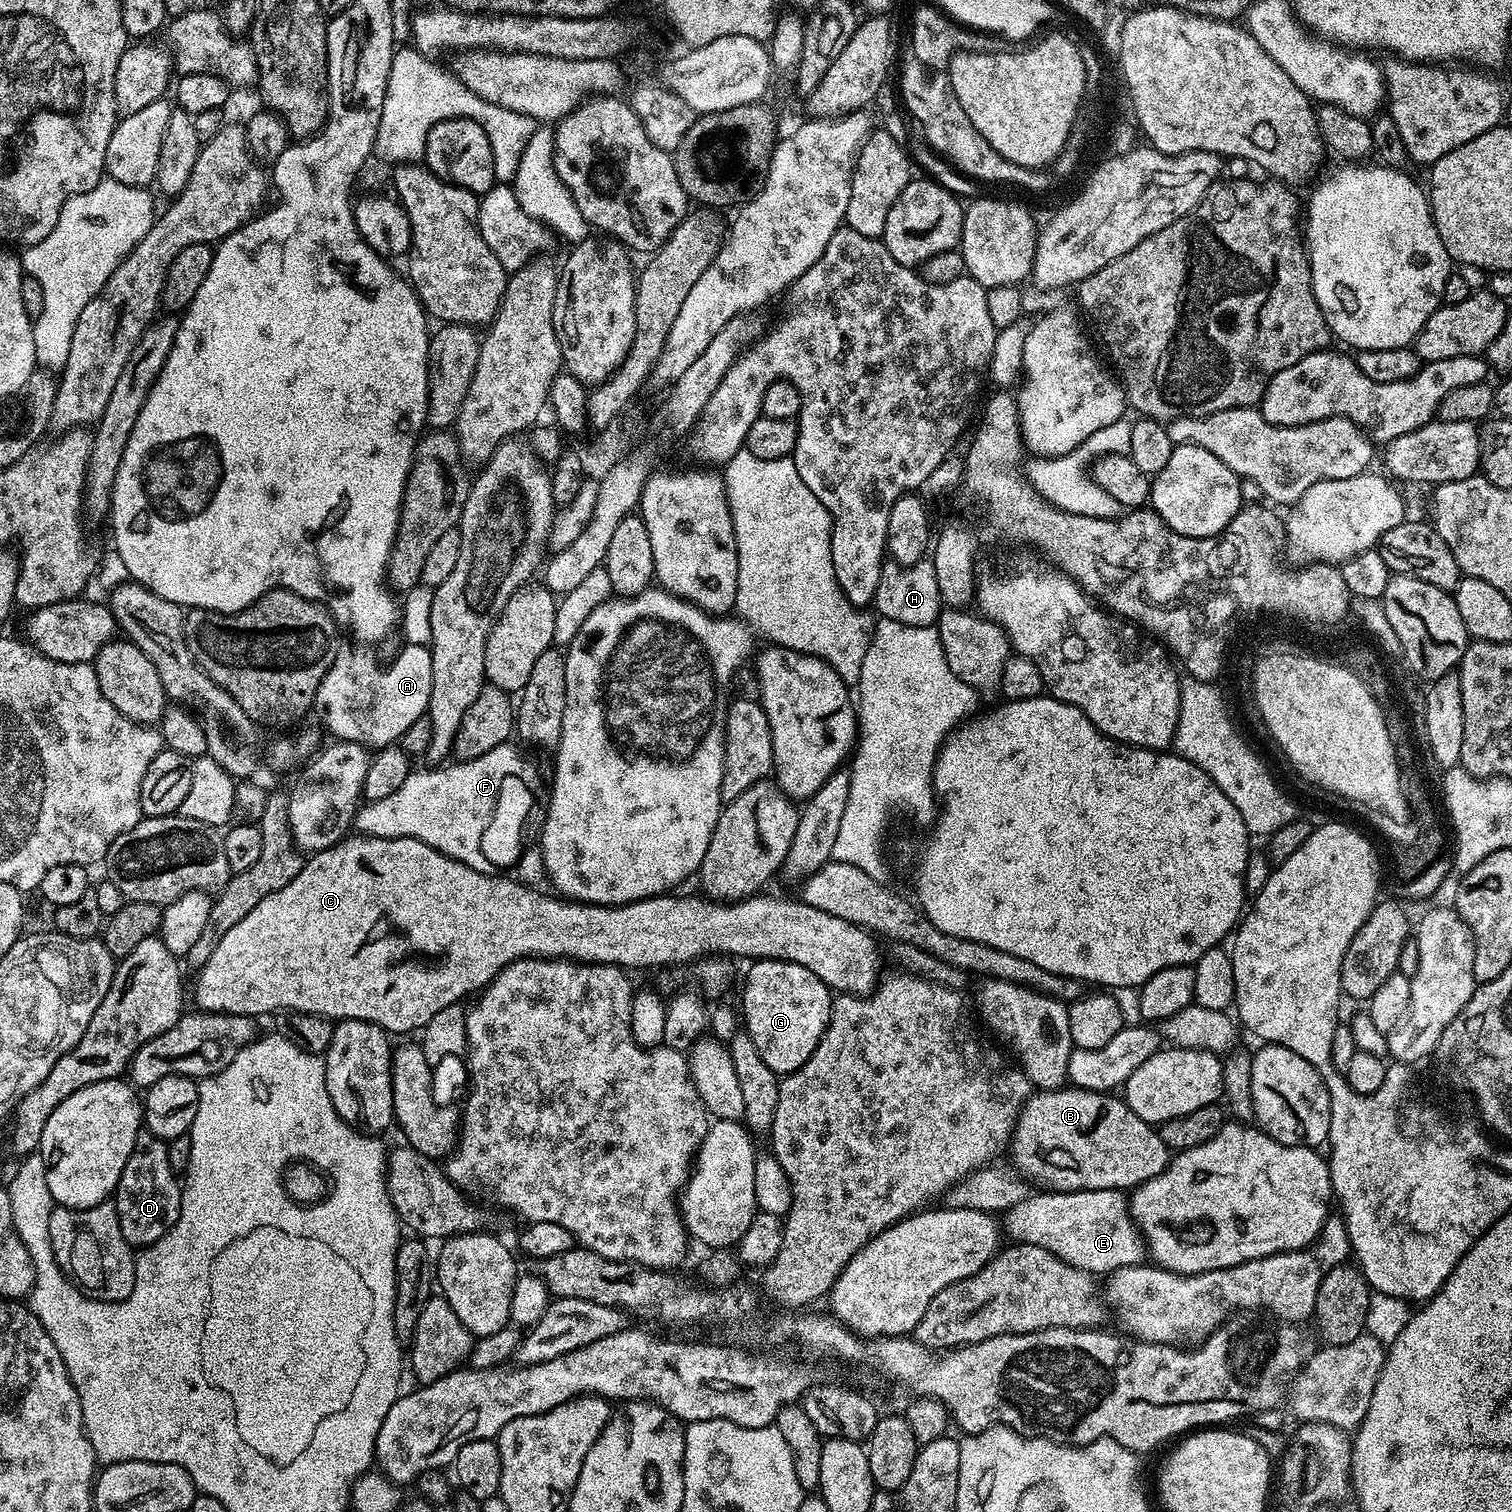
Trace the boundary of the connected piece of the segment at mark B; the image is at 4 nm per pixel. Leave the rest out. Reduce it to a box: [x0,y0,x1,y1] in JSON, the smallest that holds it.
[1011,1086,1170,1192]

